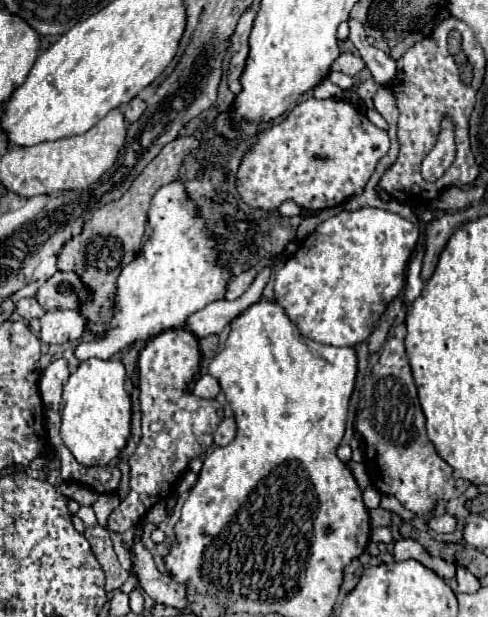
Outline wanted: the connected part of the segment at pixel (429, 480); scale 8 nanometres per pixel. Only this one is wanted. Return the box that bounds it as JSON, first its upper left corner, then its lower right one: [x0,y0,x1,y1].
[356,324,470,516]

